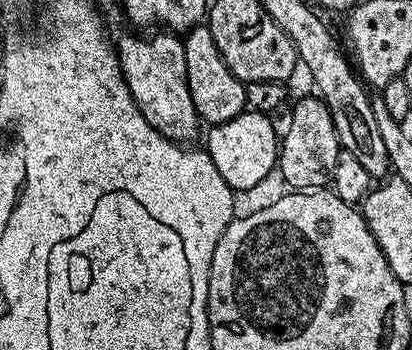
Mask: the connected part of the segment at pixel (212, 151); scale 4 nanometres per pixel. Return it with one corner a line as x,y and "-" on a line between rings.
245,110
234,120
224,121
222,125
207,129
205,149
214,161
218,172
233,191
250,190
262,183
271,171
272,173
275,171
278,164
280,138
272,121
269,115

